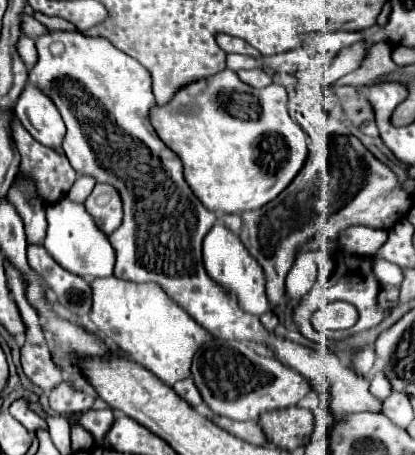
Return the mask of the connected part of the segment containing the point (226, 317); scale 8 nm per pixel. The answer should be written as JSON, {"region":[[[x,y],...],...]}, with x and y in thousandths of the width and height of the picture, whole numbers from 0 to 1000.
{"region":[[[176,64],[176,68],[113,68],[108,77],[84,81],[84,103],[89,103],[94,125],[89,125],[84,147],[70,156],[70,182],[80,182],[89,196],[99,196],[108,209],[118,209],[118,218],[123,218],[123,222],[133,226],[133,235],[142,240],[142,248],[147,248],[147,257],[152,257],[152,266],[157,266],[157,279],[161,279],[161,297],[157,297],[157,310],[152,310],[152,332],[157,332],[157,341],[161,341],[171,367],[176,367],[190,385],[214,385],[214,389],[224,389],[234,402],[263,402],[263,407],[282,411],[282,420],[287,420],[287,429],[292,429],[301,477],[296,477],[292,499],[263,521],[263,530],[272,534],[277,560],[282,560],[282,574],[277,574],[277,609],[287,609],[287,613],[296,613],[296,618],[320,618],[320,622],[378,622],[436,679],[446,679],[446,684],[451,684],[494,727],[504,727],[513,741],[528,741],[528,745],[595,745],[595,749],[643,754],[643,758],[663,771],[663,780],[672,785],[672,793],[682,793],[687,802],[696,802],[696,807],[706,807],[711,815],[720,815],[725,824],[735,824],[735,833],[745,833],[745,846],[749,846],[769,868],[778,868],[778,864],[793,868],[793,903],[798,903],[807,930],[817,930],[817,925],[827,925],[827,916],[836,916],[836,912],[846,912],[846,908],[865,908],[865,903],[899,903],[899,908],[913,908],[913,903],[918,903],[918,881],[904,877],[904,873],[889,864],[889,833],[880,833],[875,824],[865,824],[851,807],[827,802],[827,798],[817,793],[817,785],[812,785],[807,776],[798,776],[793,767],[783,767],[783,763],[769,763],[769,767],[759,767],[759,771],[745,776],[740,763],[716,758],[716,754],[701,754],[701,749],[687,749],[687,745],[672,745],[663,732],[648,732],[643,723],[634,723],[634,714],[624,710],[624,701],[619,701],[614,692],[586,688],[586,684],[576,679],[576,670],[566,666],[566,657],[561,657],[557,644],[547,644],[537,631],[528,631],[523,622],[508,618],[508,609],[499,604],[499,596],[494,596],[494,587],[489,587],[489,574],[484,574],[484,530],[489,530],[489,521],[504,512],[504,503],[513,499],[513,490],[518,490],[523,477],[518,477],[518,468],[508,468],[504,459],[494,459],[489,446],[465,429],[465,420],[455,415],[455,407],[451,407],[446,393],[441,393],[441,363],[436,363],[436,349],[378,301],[373,284],[369,284],[364,270],[359,270],[359,235],[373,231],[373,213],[369,213],[369,204],[364,204],[364,165],[359,165],[359,156],[354,156],[335,134],[320,134],[320,130],[316,130],[311,121],[301,121],[296,112],[282,112],[282,103],[272,103],[272,95],[263,95],[253,81],[214,81],[214,77],[205,77],[195,64]]]}

